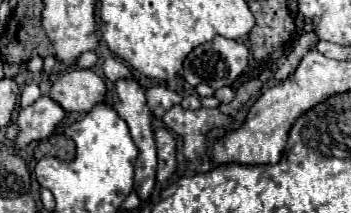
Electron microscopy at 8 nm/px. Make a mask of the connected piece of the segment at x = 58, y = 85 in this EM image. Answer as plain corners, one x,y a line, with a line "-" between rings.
72,69
60,77
52,85
50,95
66,111
88,113
106,99
106,83
92,69

